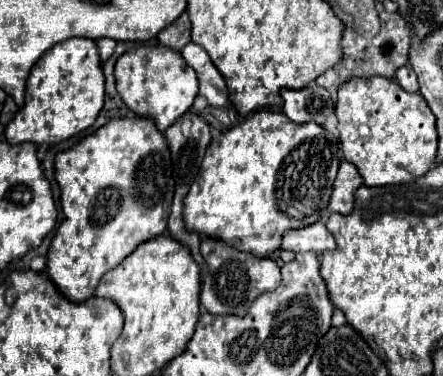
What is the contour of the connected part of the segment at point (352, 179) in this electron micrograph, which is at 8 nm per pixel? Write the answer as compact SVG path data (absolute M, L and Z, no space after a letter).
M342 161L338 175L336 175L336 181L334 181L334 187L332 187L328 211L348 215L354 207L354 191L360 185L362 185L362 177L360 177L358 169L352 163Z

